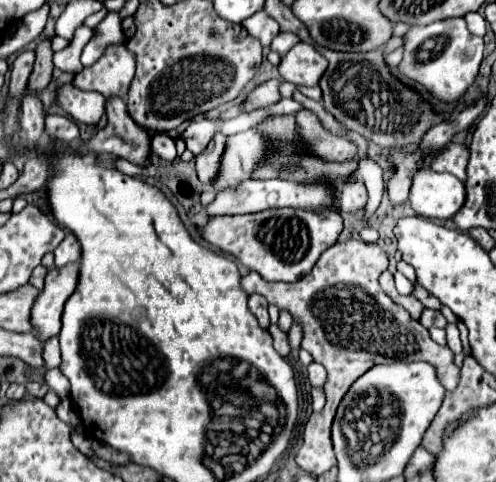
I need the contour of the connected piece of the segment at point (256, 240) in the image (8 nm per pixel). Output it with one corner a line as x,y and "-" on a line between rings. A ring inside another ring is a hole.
268,209
250,215
218,215
202,227
202,237
216,249
240,259
244,267
260,273
266,281
298,281
308,275
318,257
336,243
342,233
338,211
312,213
304,209

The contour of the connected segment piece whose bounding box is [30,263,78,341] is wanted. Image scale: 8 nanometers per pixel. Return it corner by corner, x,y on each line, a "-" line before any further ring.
72,263
72,267
52,269
46,275
44,291
38,295
30,313
32,327
40,341
48,341
50,337
58,335
62,307
66,299
74,293
76,283
78,283
78,263

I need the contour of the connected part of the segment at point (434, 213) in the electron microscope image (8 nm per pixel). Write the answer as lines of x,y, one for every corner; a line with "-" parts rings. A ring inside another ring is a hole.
428,165
418,169
410,185
410,205
420,217
450,219
464,203
464,183
450,173
436,173

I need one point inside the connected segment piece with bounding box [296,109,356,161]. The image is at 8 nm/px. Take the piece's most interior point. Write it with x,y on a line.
321,142

